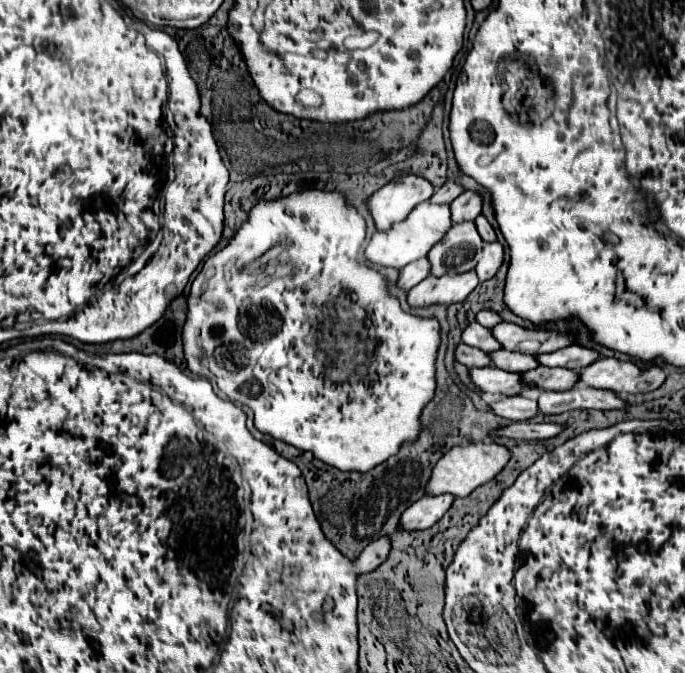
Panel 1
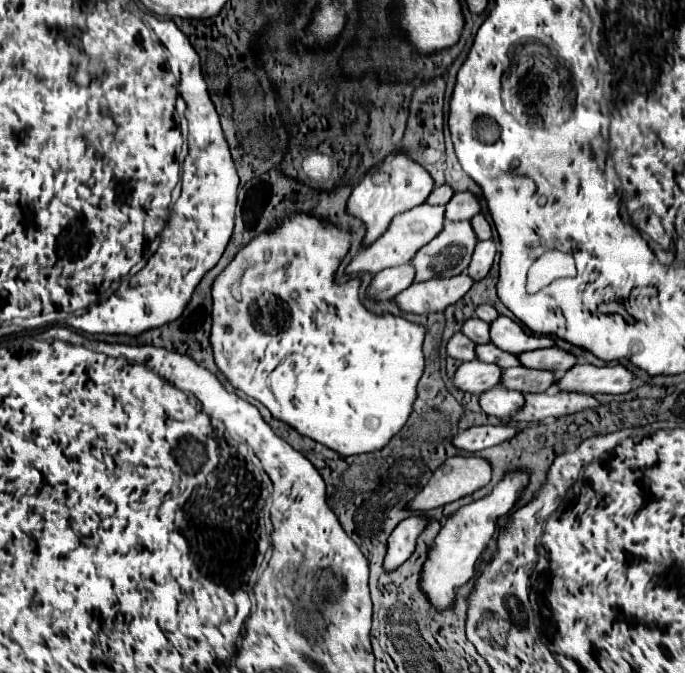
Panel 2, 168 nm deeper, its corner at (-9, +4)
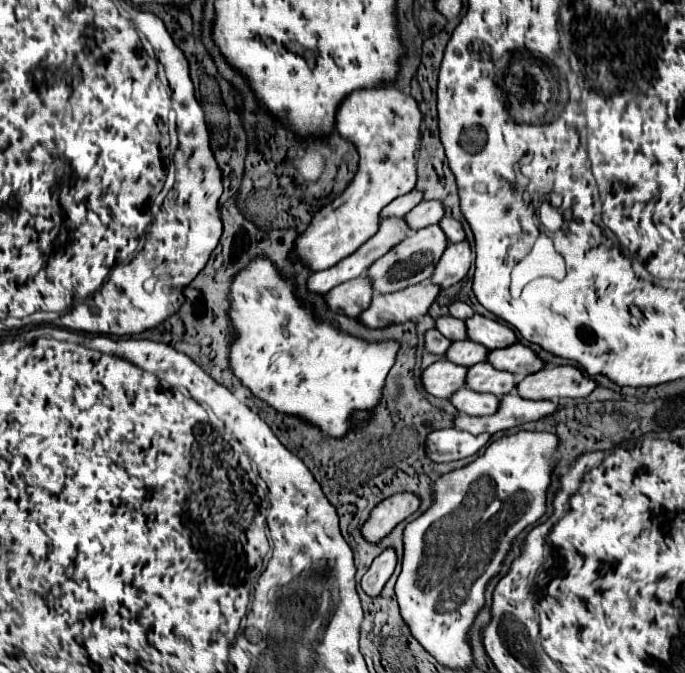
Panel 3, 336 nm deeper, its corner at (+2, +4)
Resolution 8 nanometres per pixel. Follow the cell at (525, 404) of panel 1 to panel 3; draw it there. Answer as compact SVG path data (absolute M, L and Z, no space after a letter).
M464 386L452 396L452 404L458 412L468 416L490 416L500 408L500 398L494 394L480 394Z

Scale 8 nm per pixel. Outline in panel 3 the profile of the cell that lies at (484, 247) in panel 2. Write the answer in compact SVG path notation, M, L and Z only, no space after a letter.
M460 242L460 244L450 244L446 248L440 264L436 266L436 272L432 274L432 282L440 284L442 288L450 288L458 284L470 270L472 266L472 246L470 242Z

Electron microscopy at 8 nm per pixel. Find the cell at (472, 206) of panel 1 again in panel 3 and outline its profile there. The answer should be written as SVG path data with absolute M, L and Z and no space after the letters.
M436 200L420 202L412 212L406 214L408 222L412 224L412 230L420 230L430 224L438 224L444 216L446 216L446 208L444 208L444 204L440 204Z

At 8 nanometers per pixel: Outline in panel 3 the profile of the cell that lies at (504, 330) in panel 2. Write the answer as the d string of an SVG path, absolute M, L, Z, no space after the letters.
M474 314L470 320L466 320L466 328L468 328L468 338L486 346L488 350L508 348L518 342L518 338L510 326L506 326L504 322L498 322L498 320L484 318L480 314Z

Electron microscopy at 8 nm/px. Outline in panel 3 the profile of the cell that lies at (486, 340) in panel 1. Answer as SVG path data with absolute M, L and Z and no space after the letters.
M442 316L436 320L436 328L452 342L456 340L464 340L468 338L466 336L466 322L464 320L458 320L458 318L452 318L452 316Z

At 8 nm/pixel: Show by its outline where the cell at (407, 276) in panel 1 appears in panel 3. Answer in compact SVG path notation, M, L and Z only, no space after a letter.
M364 274L332 288L326 296L332 310L340 310L350 318L358 318L372 302L372 280Z

